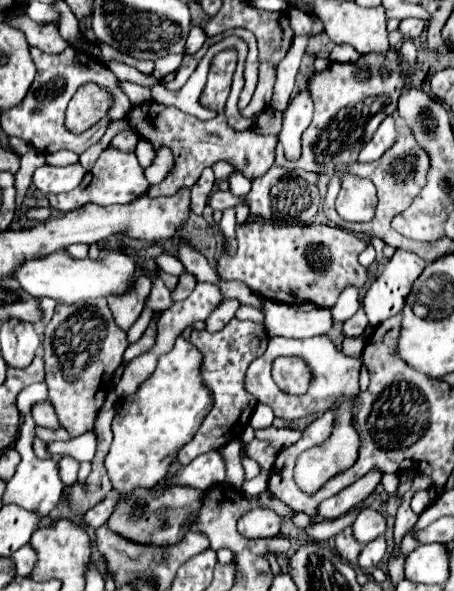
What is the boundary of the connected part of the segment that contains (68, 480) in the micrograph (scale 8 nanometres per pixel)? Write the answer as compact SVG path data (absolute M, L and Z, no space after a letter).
M62 457L60 461L60 481L66 487L72 487L76 483L76 473L78 473L78 461L72 457Z

